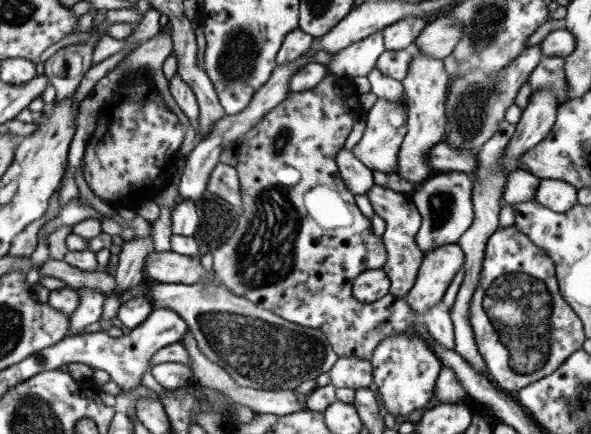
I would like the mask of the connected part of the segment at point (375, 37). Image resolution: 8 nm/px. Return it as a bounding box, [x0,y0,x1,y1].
[325,30,384,78]

